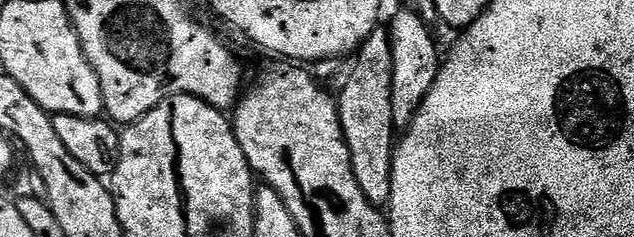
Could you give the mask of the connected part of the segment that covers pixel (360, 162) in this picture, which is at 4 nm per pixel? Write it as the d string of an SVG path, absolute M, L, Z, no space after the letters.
M377 27L366 37L362 45L354 54L355 66L343 85L343 90L337 93L339 107L339 122L343 128L343 137L347 140L353 175L357 179L357 187L369 199L369 203L376 207L383 207L391 200L391 158L393 156L393 142L397 137L397 130L393 123L393 103L391 102L391 38L388 30Z

